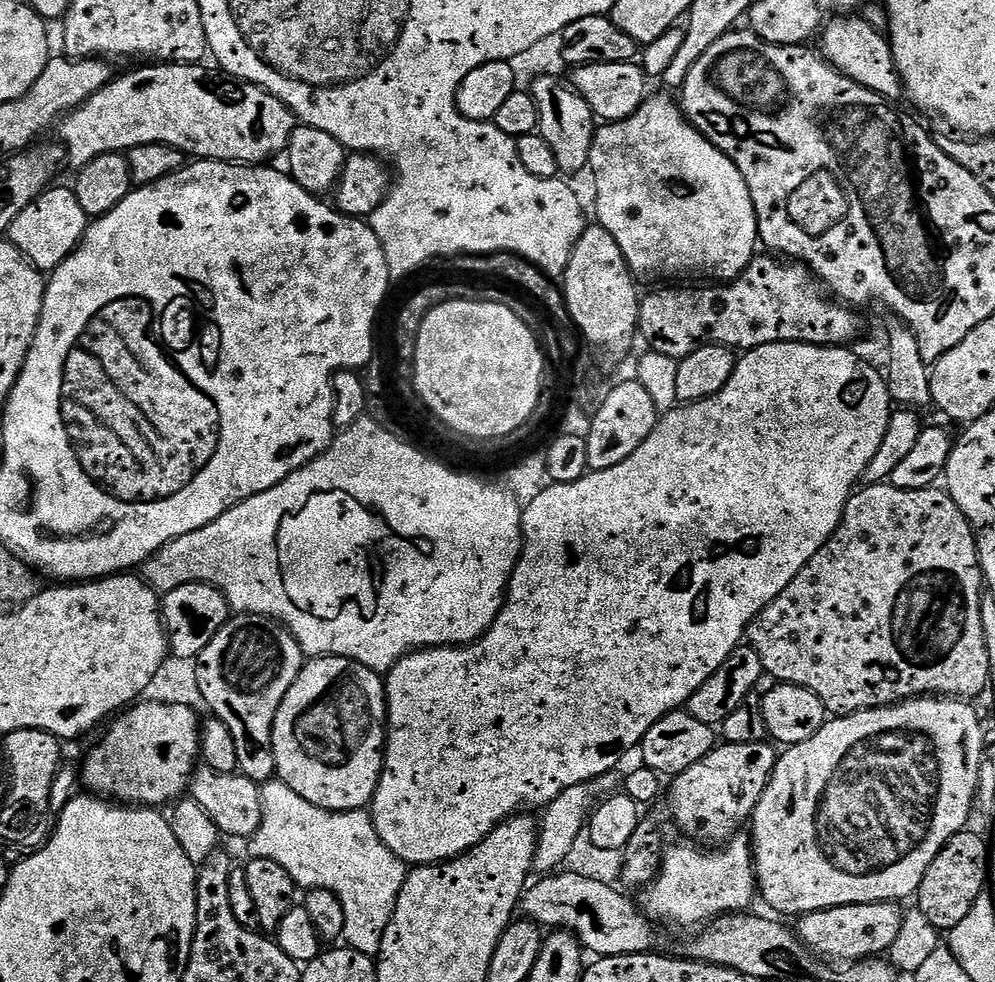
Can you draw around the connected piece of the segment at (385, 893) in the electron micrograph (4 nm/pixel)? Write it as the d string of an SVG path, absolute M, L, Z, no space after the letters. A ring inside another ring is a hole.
M273 778L261 787L262 794L262 826L247 841L248 856L251 859L270 858L278 862L278 866L286 869L286 874L294 878L297 889L311 890L321 888L330 890L342 902L342 910L346 914L346 926L343 939L347 947L358 950L362 954L375 957L380 951L382 934L386 926L390 926L390 918L394 914L394 906L398 902L398 894L402 894L402 886L406 882L410 868L404 863L390 846L382 840L374 822L371 811L327 812L324 808L306 802L290 786L286 786Z

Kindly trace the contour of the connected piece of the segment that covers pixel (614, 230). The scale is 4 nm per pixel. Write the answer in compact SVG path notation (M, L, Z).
M649 95L643 106L638 111L625 120L605 123L597 127L596 137L590 150L590 173L596 179L596 216L595 219L610 234L614 234L614 242L618 242L618 250L626 258L628 268L637 281L660 280L656 282L672 282L675 276L709 276L707 279L712 282L727 282L736 280L746 270L746 266L757 255L758 237L760 227L756 221L756 207L750 198L750 190L746 186L746 178L734 166L734 162L722 150L715 148L712 143L705 138L685 115L683 107L671 100L671 95L666 96Z

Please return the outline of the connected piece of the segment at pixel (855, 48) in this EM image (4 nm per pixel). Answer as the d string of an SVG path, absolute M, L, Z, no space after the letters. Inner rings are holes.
M837 14L824 25L819 33L818 51L824 59L835 64L843 76L877 92L889 102L896 102L905 95L904 83L894 62L891 43L883 31L870 26L860 14Z

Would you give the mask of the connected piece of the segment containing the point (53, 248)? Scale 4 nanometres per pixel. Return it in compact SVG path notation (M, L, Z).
M49 187L14 222L6 233L10 243L28 259L41 273L51 274L61 262L80 245L84 231L88 229L90 218L82 210L82 202L78 202L75 191L71 187Z

